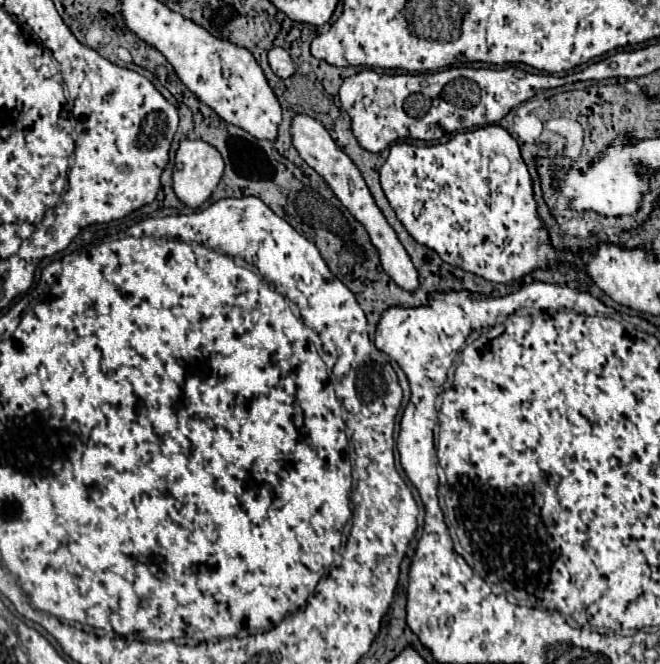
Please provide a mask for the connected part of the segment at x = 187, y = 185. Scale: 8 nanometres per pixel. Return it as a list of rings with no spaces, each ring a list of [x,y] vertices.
[[[181,140],[179,150],[177,150],[177,158],[175,158],[175,170],[173,170],[173,190],[177,194],[177,198],[189,206],[189,208],[197,208],[203,202],[207,202],[213,194],[213,190],[217,188],[221,176],[225,170],[225,162],[221,158],[221,152],[203,142],[203,140]]]

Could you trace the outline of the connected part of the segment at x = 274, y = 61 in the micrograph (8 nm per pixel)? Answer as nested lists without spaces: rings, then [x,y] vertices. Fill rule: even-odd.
[[[271,48],[269,50],[269,66],[279,78],[291,78],[295,74],[295,64],[291,56],[283,48]]]

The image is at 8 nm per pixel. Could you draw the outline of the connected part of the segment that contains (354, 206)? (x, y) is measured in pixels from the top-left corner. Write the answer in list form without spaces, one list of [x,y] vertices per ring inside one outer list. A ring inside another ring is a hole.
[[[299,114],[293,118],[291,124],[291,132],[293,132],[293,146],[297,148],[299,156],[317,172],[325,178],[325,182],[329,184],[329,188],[335,192],[335,196],[341,200],[341,204],[351,212],[351,216],[365,226],[365,230],[369,232],[369,238],[373,242],[373,246],[377,248],[379,256],[381,256],[381,264],[383,270],[407,292],[413,292],[417,288],[417,270],[409,258],[409,254],[405,252],[403,244],[399,242],[395,230],[389,226],[389,222],[385,220],[383,212],[379,210],[379,206],[375,204],[359,168],[353,164],[353,160],[337,146],[337,142],[331,138],[331,134],[325,130],[325,126],[321,122],[317,122],[311,116]]]

